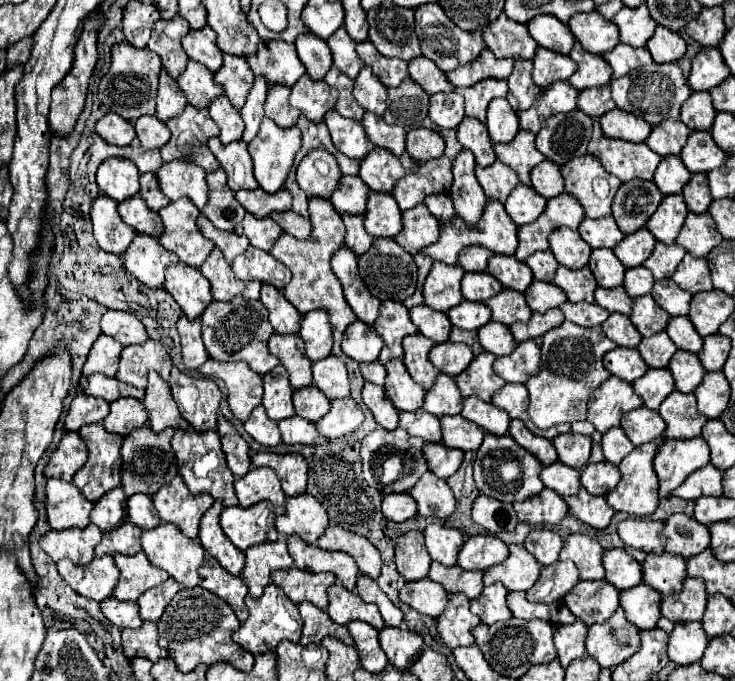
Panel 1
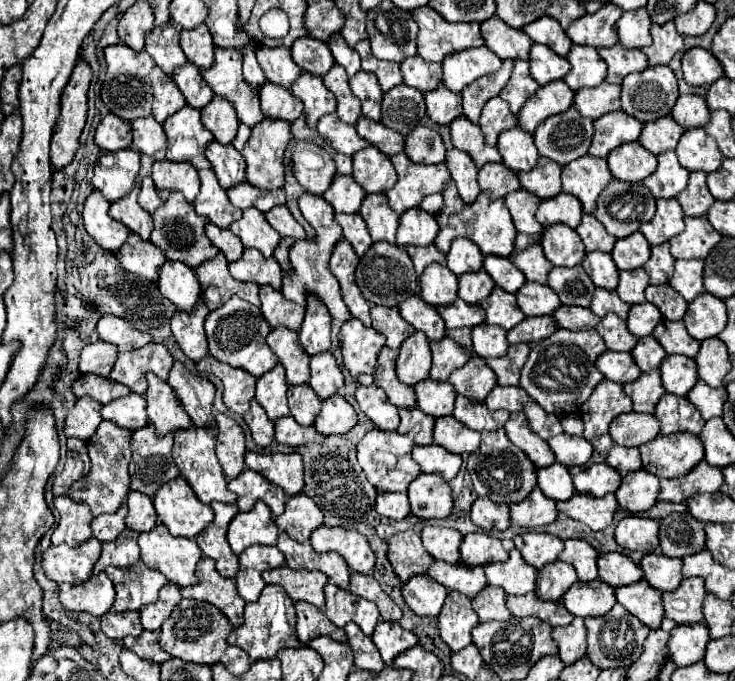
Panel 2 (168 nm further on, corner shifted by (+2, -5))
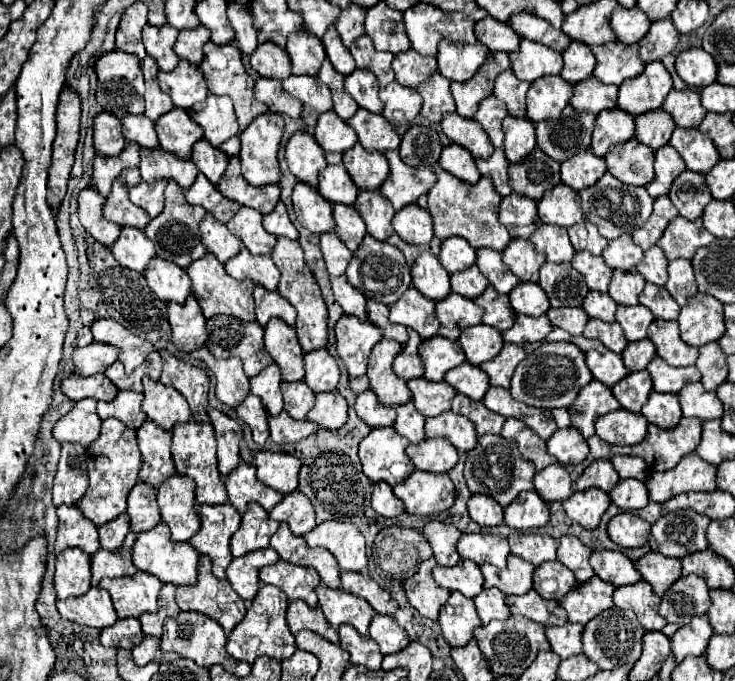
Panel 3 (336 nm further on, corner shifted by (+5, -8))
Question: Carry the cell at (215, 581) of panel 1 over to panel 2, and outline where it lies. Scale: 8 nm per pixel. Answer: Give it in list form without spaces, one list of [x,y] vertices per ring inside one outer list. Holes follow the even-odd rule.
[[[203,557],[197,565],[197,583],[191,587],[183,587],[181,595],[187,599],[197,599],[197,601],[207,601],[215,605],[219,611],[227,615],[233,627],[239,627],[243,623],[243,609],[245,601],[239,597],[235,581],[221,577],[215,569],[215,561],[209,557]]]

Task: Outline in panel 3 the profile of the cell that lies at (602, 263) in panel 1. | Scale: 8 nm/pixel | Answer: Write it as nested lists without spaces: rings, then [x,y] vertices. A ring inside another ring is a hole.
[[[576,252],[572,266],[584,274],[586,284],[590,290],[598,290],[598,292],[608,292],[608,284],[612,280],[612,268],[606,266],[602,256],[592,256],[590,252]]]

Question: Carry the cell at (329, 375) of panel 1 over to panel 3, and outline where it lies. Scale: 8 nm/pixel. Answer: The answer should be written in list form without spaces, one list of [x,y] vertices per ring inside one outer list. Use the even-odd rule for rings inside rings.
[[[326,348],[308,352],[304,356],[304,366],[306,366],[306,378],[304,382],[312,388],[312,392],[330,392],[338,384],[338,364],[336,360],[328,354]]]

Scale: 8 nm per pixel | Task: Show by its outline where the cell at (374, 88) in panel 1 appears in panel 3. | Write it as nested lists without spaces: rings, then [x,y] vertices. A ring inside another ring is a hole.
[[[354,70],[350,76],[346,76],[346,90],[350,96],[354,96],[360,108],[374,114],[382,112],[382,104],[378,98],[378,80],[372,72]]]

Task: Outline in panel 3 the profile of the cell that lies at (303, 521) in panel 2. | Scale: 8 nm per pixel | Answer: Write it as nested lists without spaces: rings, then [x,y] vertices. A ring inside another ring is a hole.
[[[298,490],[292,494],[286,494],[284,500],[270,512],[270,516],[276,522],[286,522],[292,534],[296,536],[304,536],[316,526],[312,502]]]

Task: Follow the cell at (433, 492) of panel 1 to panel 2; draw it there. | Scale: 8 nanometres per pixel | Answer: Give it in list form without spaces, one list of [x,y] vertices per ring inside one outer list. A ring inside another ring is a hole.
[[[421,473],[417,479],[411,481],[407,495],[411,503],[411,513],[417,517],[441,519],[451,513],[451,507],[453,507],[451,487],[437,473],[431,473],[431,475]]]

